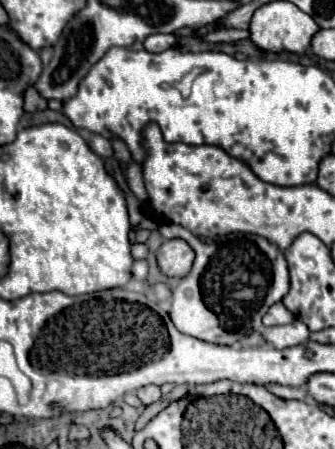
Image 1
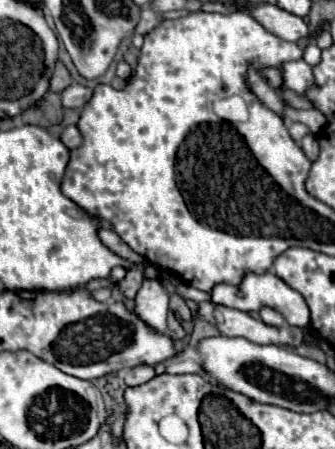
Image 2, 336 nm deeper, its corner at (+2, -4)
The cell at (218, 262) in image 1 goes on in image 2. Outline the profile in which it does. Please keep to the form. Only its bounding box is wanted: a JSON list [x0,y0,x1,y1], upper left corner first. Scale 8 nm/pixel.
[211,272,309,328]

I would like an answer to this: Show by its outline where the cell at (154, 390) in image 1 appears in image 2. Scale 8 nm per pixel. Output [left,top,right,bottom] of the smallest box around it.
[123,366,155,388]

